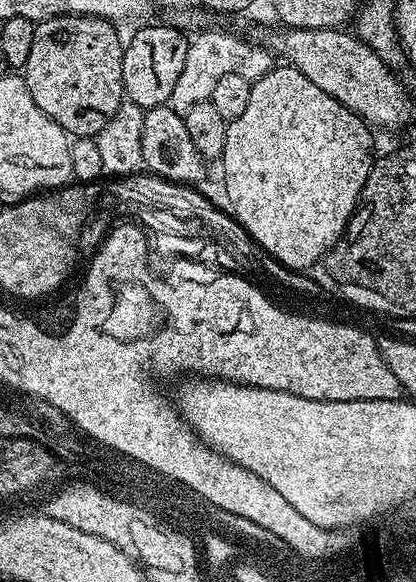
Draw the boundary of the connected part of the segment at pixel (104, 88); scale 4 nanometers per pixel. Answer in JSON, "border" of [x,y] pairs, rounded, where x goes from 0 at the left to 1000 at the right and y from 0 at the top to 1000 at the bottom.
{"border":[[[135,27],[120,34],[101,34],[89,41],[84,52],[84,72],[75,72],[75,95],[65,100],[55,119],[55,136],[65,155],[75,162],[75,168],[84,168],[84,182],[94,182],[94,189],[103,189],[103,196],[113,196],[132,208],[151,225],[166,229],[175,237],[231,237],[238,223],[248,223],[248,216],[257,216],[257,210],[267,210],[267,203],[276,196],[276,189],[286,189],[293,172],[300,170],[300,149],[291,146],[296,134],[296,62],[279,55],[274,43],[257,34],[240,34],[233,27]]]}

